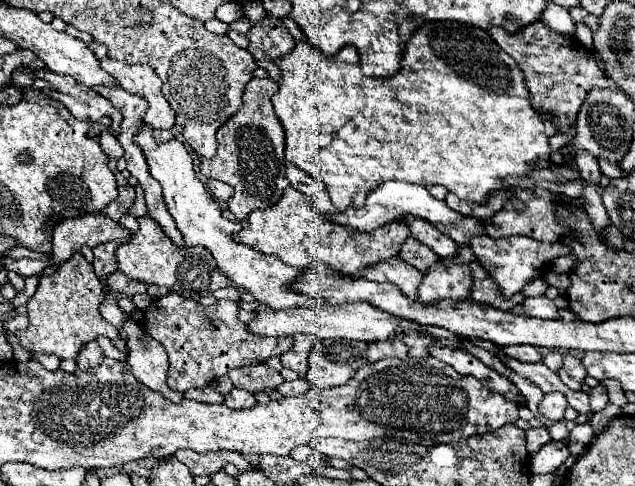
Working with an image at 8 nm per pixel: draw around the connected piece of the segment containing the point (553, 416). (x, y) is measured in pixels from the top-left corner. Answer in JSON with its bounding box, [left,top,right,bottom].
[539,393,567,421]

